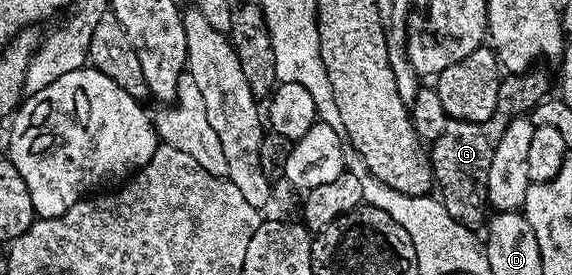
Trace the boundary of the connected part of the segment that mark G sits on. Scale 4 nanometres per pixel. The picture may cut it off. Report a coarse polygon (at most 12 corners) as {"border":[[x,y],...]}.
{"border":[[531,68],[499,81],[488,120],[447,121],[428,153],[440,201],[487,225],[488,168],[513,118],[549,95]]}

